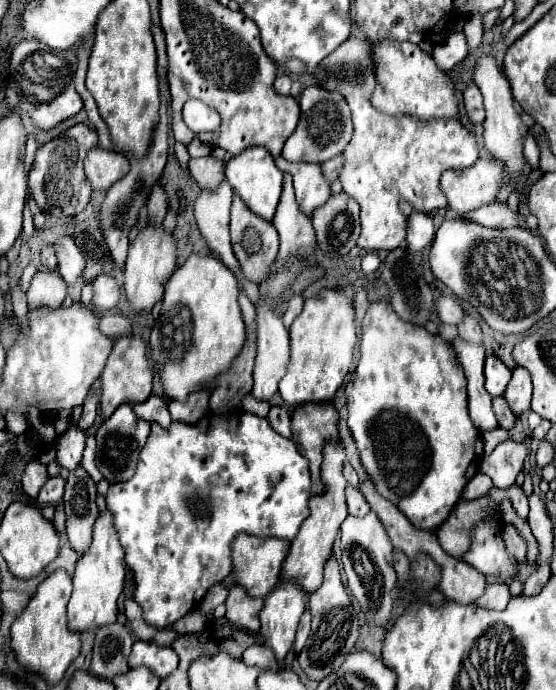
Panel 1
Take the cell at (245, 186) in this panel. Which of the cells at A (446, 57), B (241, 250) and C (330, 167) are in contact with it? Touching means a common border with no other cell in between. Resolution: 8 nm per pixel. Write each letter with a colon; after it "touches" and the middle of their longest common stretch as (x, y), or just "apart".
A: apart
B: touches (251, 210)
C: apart

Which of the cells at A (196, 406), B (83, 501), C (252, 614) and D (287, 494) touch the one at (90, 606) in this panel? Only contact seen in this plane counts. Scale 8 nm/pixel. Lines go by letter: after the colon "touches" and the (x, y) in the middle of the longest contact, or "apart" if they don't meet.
A: apart
B: touches (91, 536)
C: apart
D: touches (117, 535)

